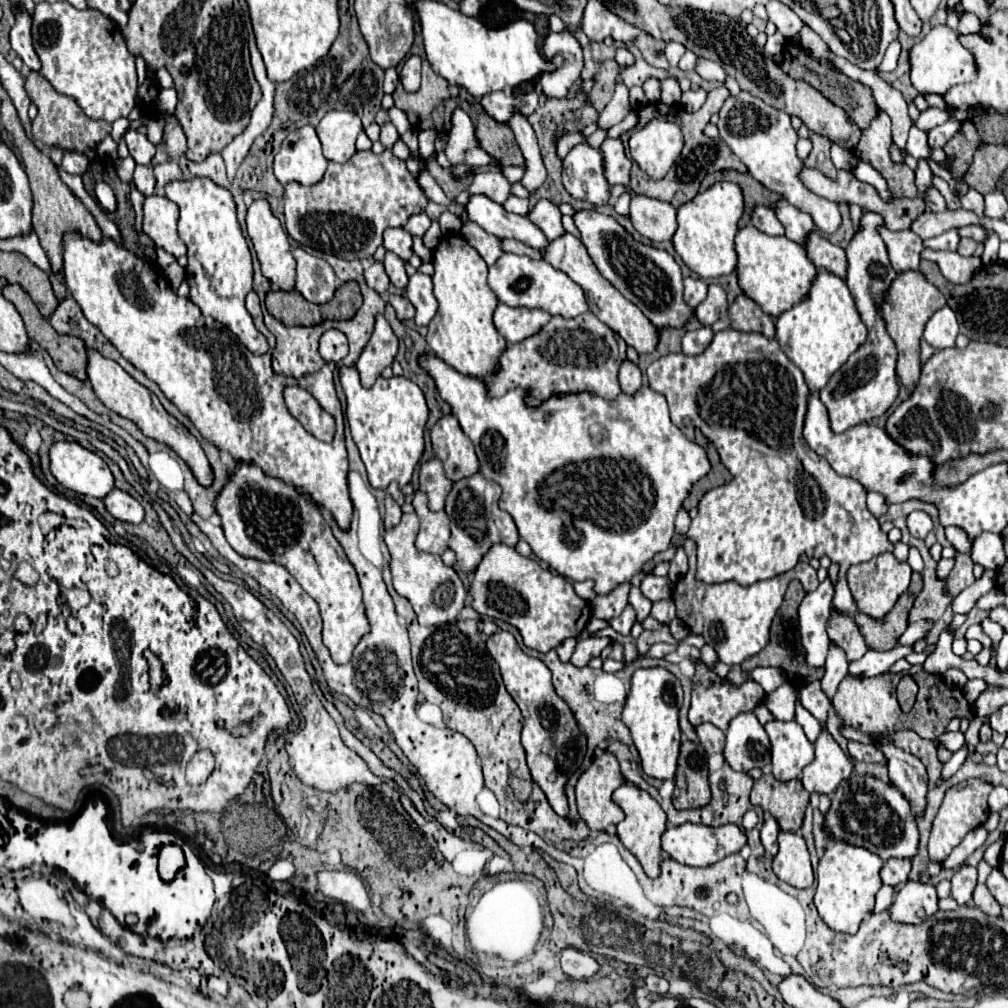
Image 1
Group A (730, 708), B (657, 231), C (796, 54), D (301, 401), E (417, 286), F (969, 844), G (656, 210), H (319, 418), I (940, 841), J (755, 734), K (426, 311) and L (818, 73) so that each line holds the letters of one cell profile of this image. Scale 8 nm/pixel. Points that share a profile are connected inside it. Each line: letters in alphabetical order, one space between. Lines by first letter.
A
B G
C L
D H
E K
F
I
J

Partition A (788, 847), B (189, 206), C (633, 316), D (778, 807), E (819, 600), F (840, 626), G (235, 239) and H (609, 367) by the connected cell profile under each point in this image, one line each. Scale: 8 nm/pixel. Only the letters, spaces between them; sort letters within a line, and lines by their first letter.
A
B G
C
D
E
F
H

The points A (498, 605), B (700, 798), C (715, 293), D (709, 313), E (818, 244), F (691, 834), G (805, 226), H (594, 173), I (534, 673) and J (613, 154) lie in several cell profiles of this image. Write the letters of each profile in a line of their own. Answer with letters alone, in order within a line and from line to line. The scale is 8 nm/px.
A
B
C D
E
F
G
H
I
J

